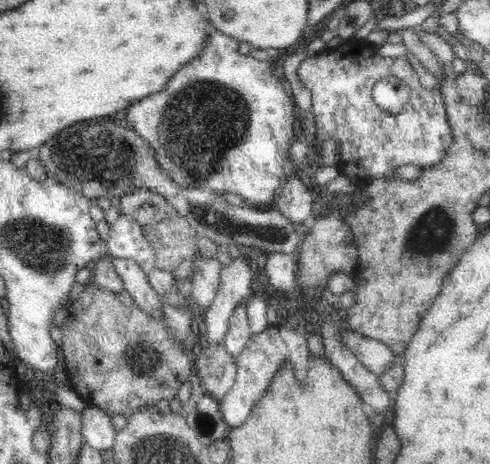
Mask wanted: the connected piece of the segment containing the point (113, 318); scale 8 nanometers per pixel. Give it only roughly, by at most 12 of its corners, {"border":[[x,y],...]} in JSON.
{"border":[[89,282],[61,348],[86,407],[177,397],[194,351],[126,289]]}

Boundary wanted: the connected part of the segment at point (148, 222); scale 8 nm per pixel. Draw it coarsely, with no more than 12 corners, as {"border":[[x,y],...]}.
{"border":[[146,187],[120,197],[157,268],[187,280],[199,252],[188,219]]}

